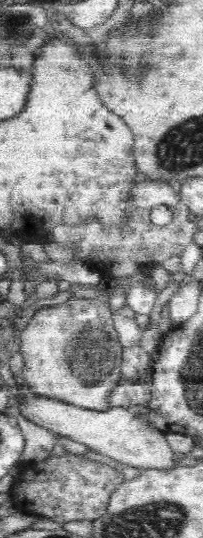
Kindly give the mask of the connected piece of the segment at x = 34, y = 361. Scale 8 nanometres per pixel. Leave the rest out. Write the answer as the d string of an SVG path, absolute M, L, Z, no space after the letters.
M70 297L64 303L51 303L50 307L43 307L33 315L27 327L20 332L20 353L25 363L20 380L26 383L36 396L57 399L58 401L70 403L72 406L84 407L89 410L105 411L111 408L111 391L118 387L119 381L123 377L121 373L123 371L123 350L121 349L121 344L119 344L115 329L115 311L111 311L111 303L107 302L107 299L78 299Z

